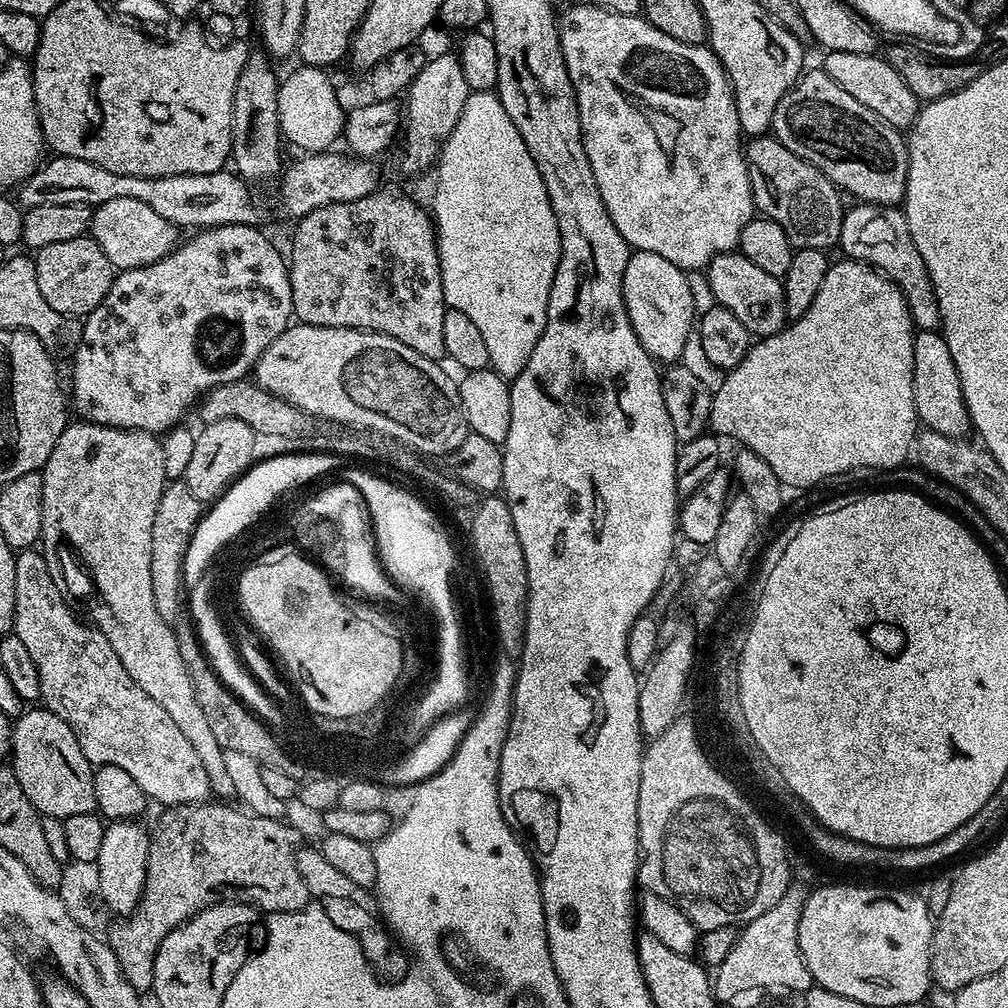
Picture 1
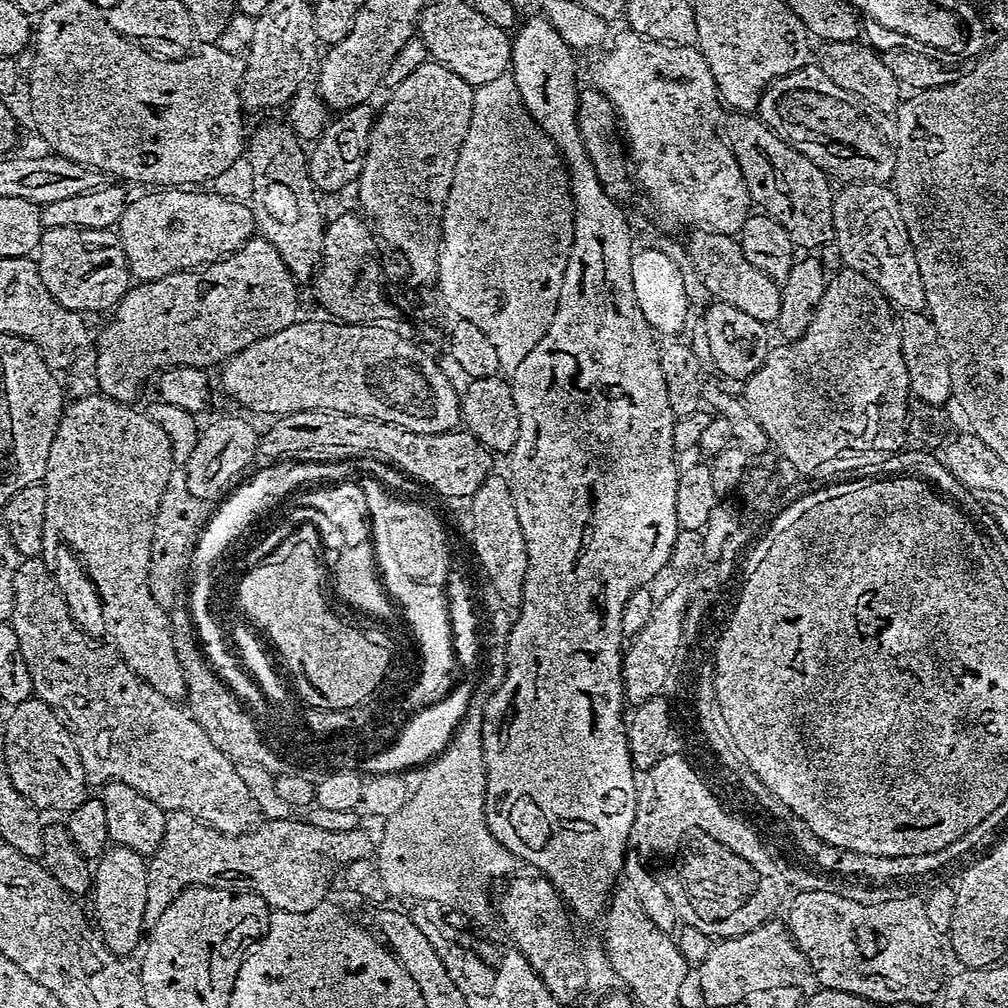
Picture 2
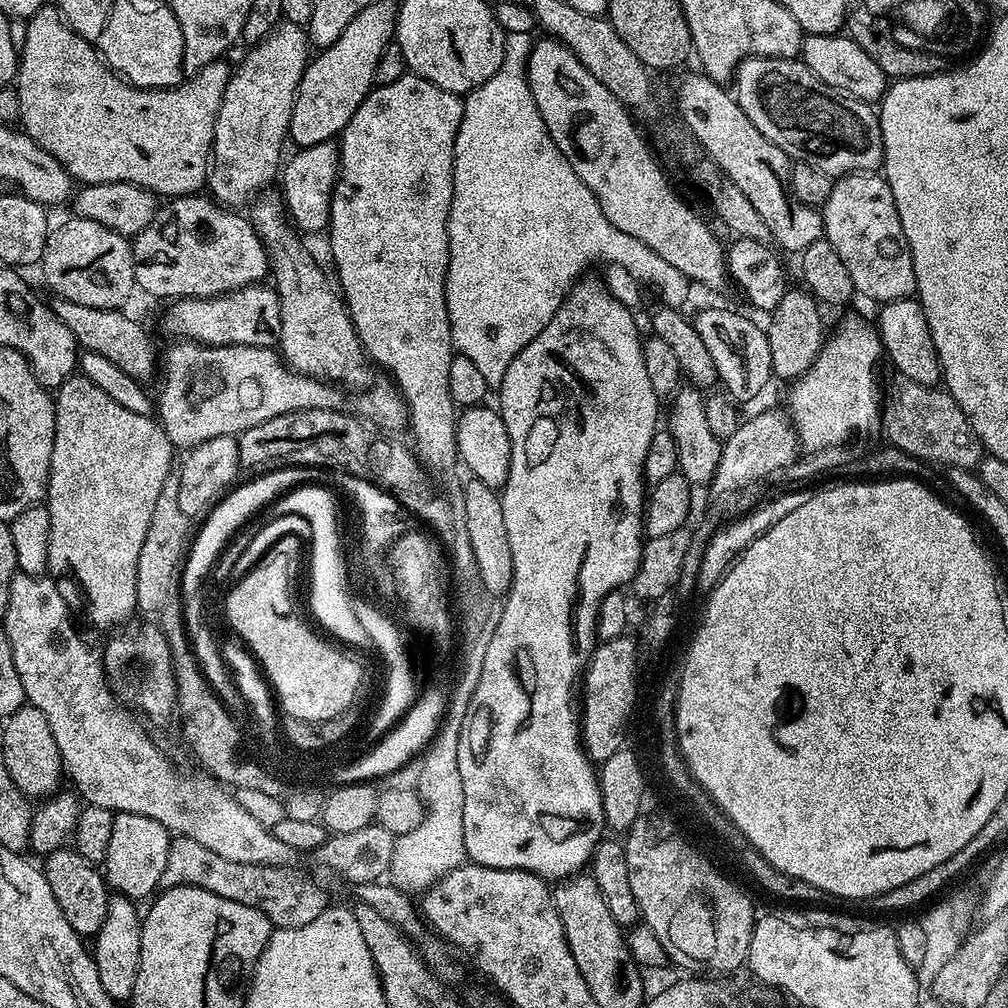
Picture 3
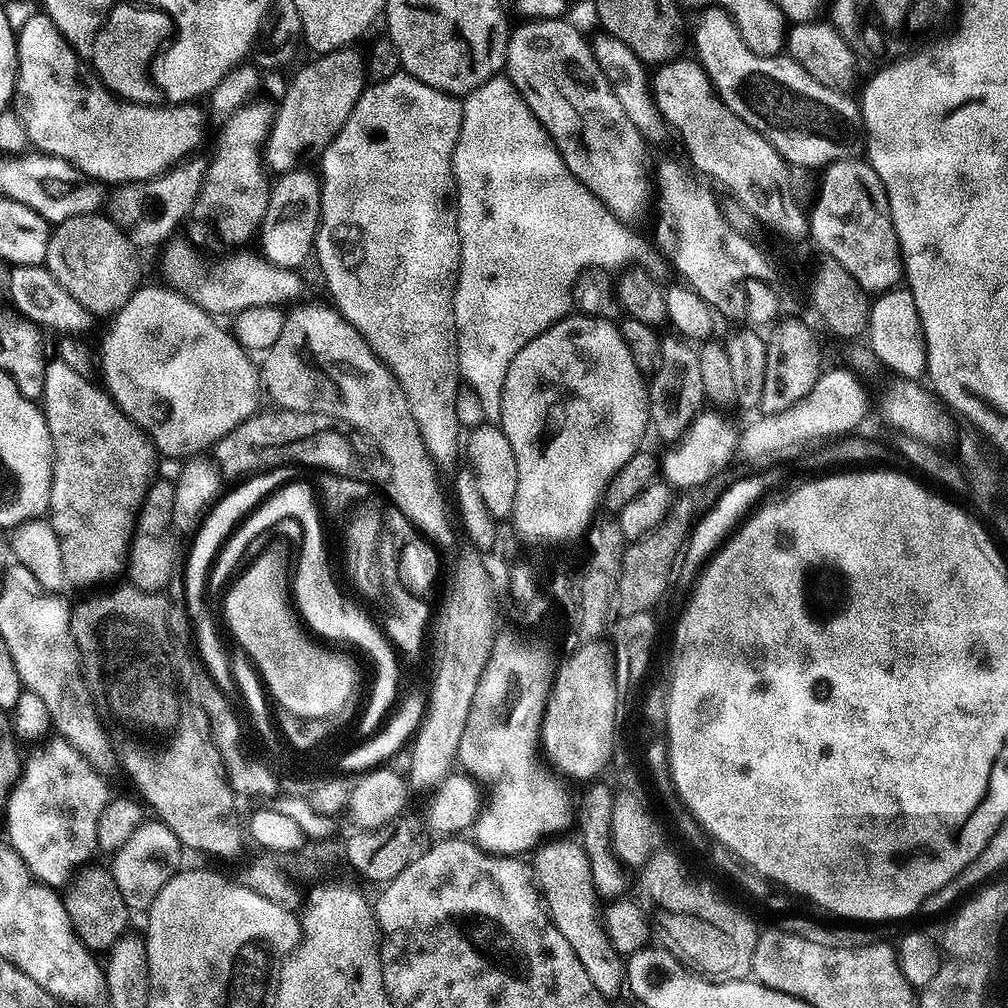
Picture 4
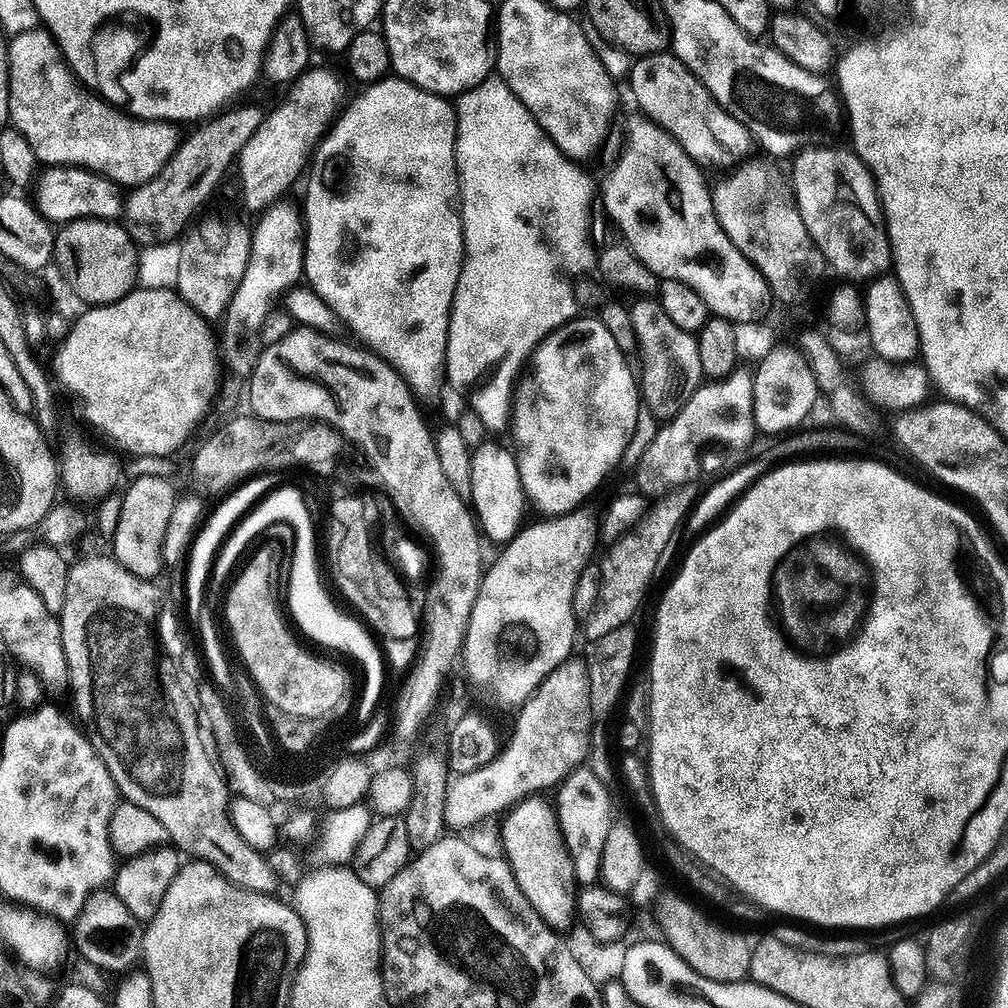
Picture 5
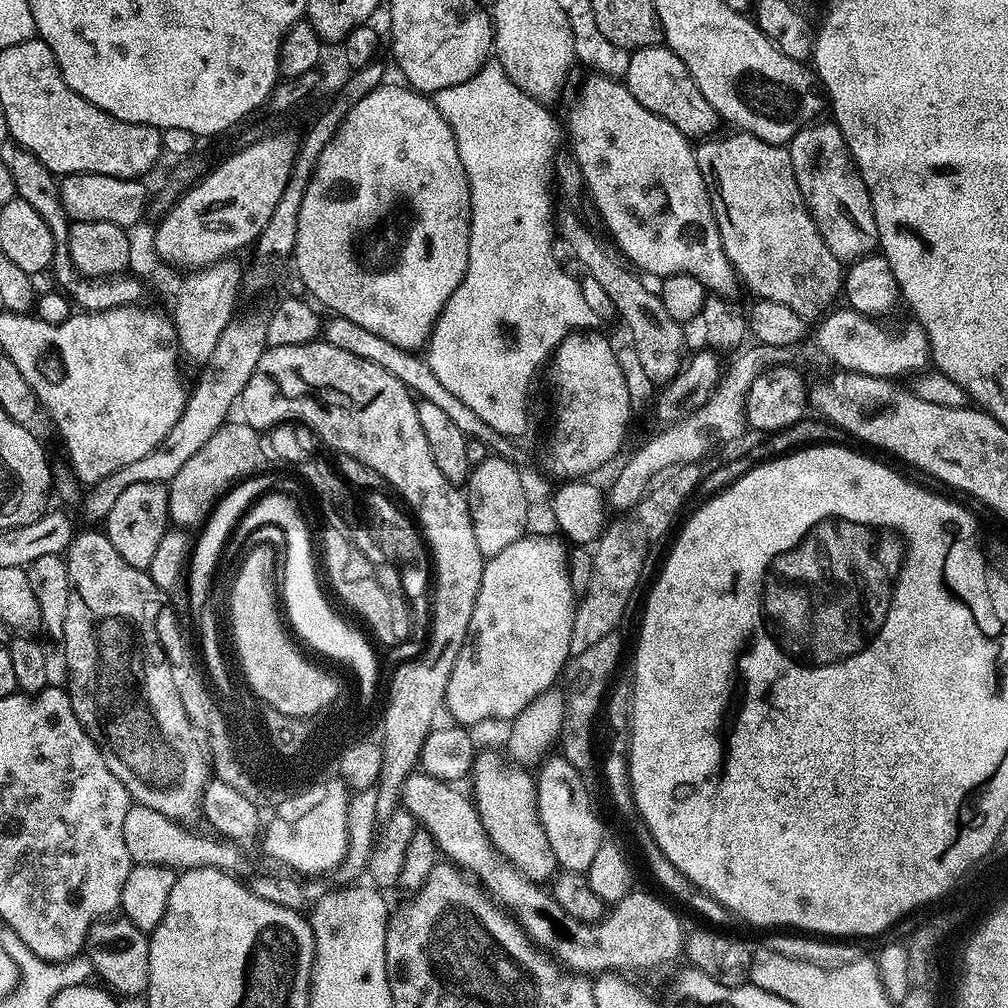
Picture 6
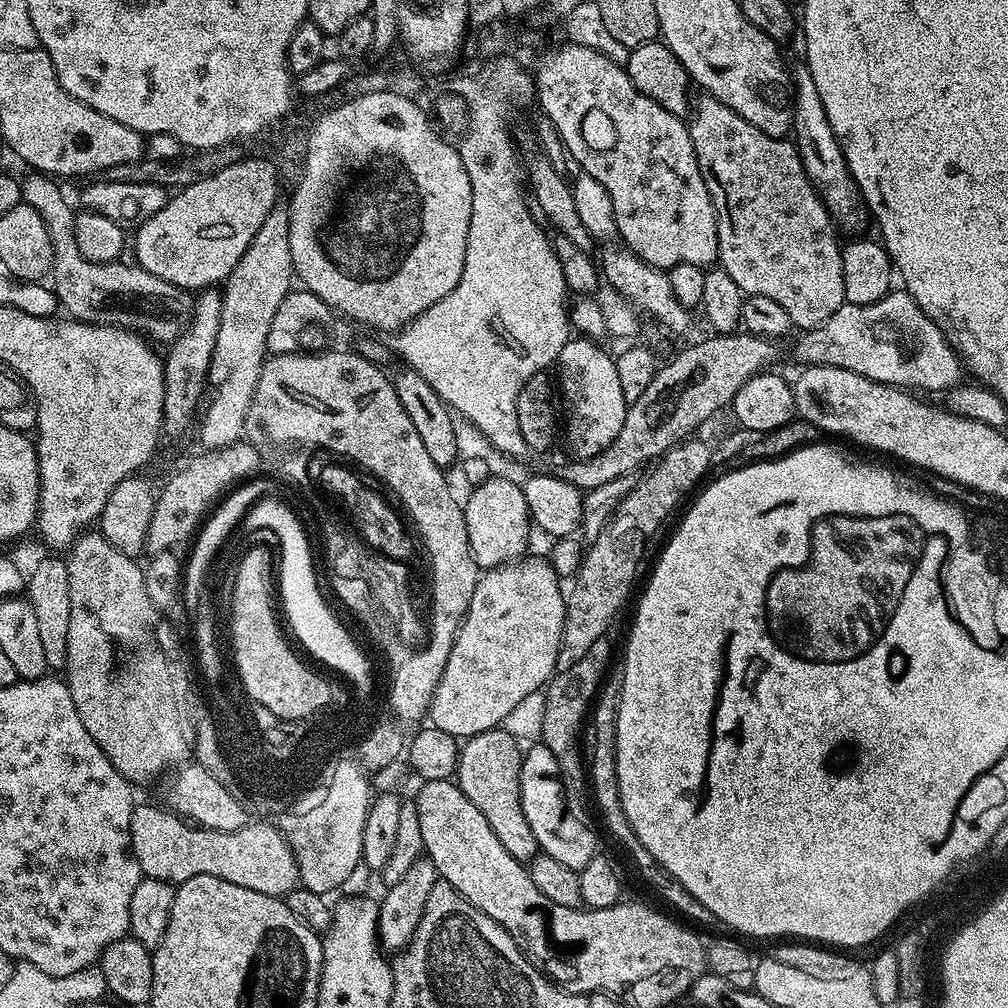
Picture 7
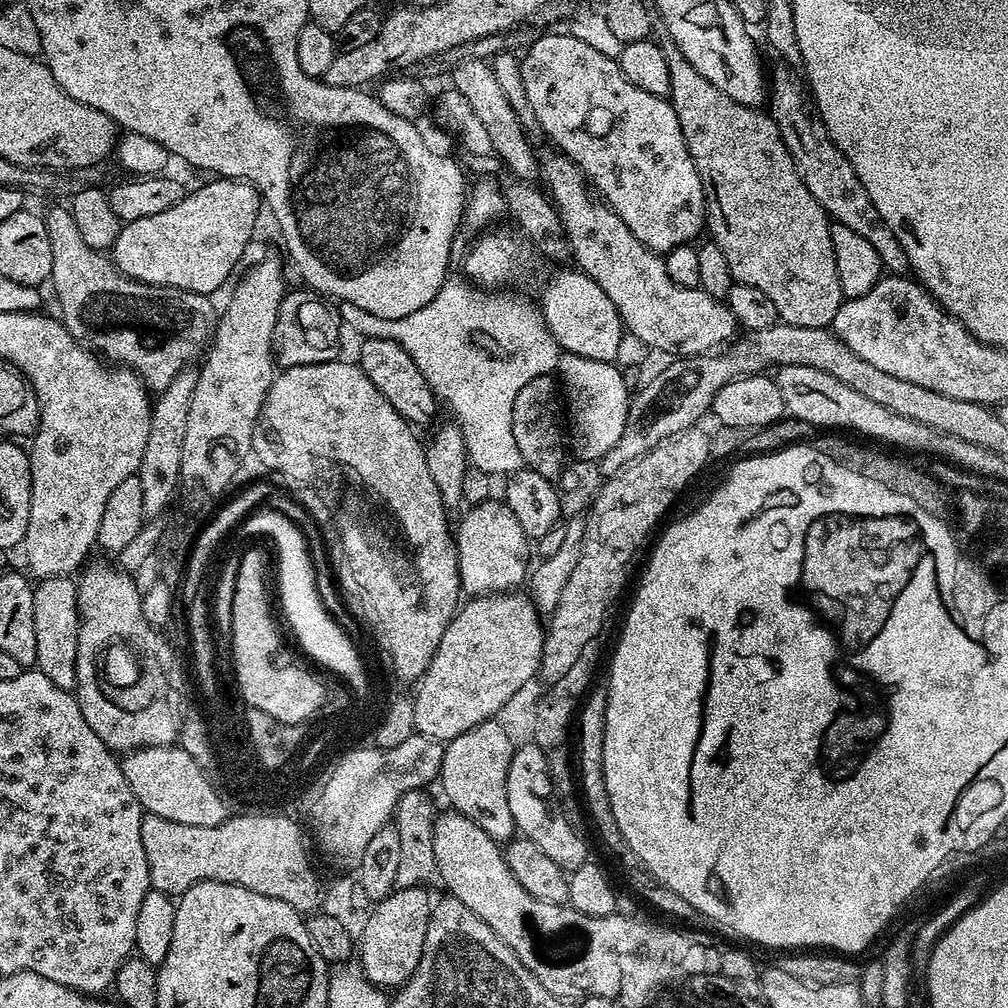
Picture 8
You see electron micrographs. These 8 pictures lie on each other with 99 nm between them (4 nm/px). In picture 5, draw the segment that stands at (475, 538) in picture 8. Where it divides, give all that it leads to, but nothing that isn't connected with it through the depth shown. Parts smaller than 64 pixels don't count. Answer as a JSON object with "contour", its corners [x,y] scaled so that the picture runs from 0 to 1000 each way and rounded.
{"contour":[[[487,438],[471,441],[468,444],[466,482],[468,483],[466,503],[477,529],[483,535],[485,532],[492,542],[499,542],[510,535],[521,515],[519,512],[520,504],[522,505],[522,493],[509,445],[499,444],[498,441],[487,440]]]}

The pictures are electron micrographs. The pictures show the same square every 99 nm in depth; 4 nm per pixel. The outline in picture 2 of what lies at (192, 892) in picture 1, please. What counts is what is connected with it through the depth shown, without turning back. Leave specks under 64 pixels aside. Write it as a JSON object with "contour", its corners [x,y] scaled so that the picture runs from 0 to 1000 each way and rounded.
{"contour":[[[173,806],[167,810],[165,827],[161,839],[150,850],[147,862],[147,908],[154,911],[177,891],[186,881],[224,881],[237,882],[244,879],[245,884],[265,895],[267,902],[288,907],[300,907],[322,896],[321,888],[325,885],[325,876],[329,868],[336,866],[352,853],[364,853],[370,848],[371,833],[361,826],[360,820],[351,823],[338,823],[331,827],[327,823],[315,823],[315,819],[306,816],[302,812],[288,813],[267,813],[259,816],[240,829],[226,829],[209,821],[201,813],[192,812],[184,806]]]}

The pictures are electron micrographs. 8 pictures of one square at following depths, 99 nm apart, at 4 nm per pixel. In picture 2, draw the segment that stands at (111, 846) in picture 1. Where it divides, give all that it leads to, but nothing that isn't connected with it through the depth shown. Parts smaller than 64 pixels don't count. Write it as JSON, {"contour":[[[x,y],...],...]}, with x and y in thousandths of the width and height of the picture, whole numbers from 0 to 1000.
{"contour":[[[118,839],[108,840],[93,861],[93,890],[97,924],[105,938],[113,947],[127,950],[131,943],[140,939],[145,929],[143,913],[147,908],[147,862],[144,850],[133,843]]]}

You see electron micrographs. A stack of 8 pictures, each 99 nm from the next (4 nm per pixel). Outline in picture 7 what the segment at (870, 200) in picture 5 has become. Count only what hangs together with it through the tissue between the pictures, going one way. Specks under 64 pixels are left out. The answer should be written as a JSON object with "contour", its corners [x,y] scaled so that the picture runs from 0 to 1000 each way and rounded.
{"contour":[[[791,58],[790,61],[785,61],[783,64],[783,75],[786,77],[787,83],[787,130],[788,142],[793,149],[794,160],[800,169],[802,179],[806,182],[807,187],[813,192],[813,197],[821,206],[821,211],[825,213],[826,219],[834,227],[837,226],[841,232],[849,232],[853,226],[853,221],[856,220],[857,214],[859,218],[859,206],[855,201],[853,188],[850,187],[847,177],[841,168],[839,157],[835,153],[834,145],[830,138],[827,137],[826,129],[823,128],[822,118],[819,117],[818,106],[815,105],[815,99],[812,94],[812,87],[808,82],[807,74],[804,73],[803,65],[800,60]]]}

